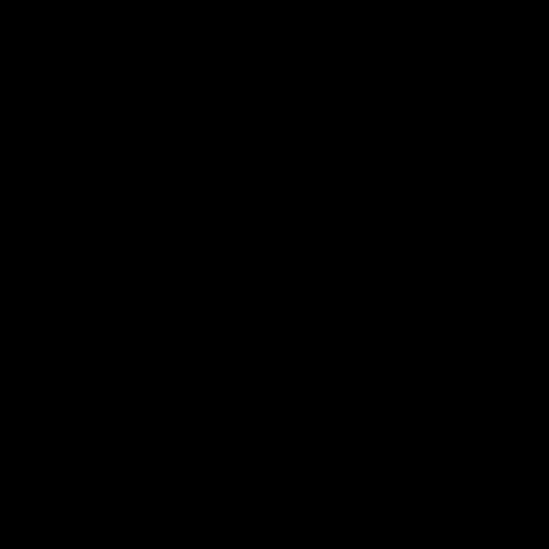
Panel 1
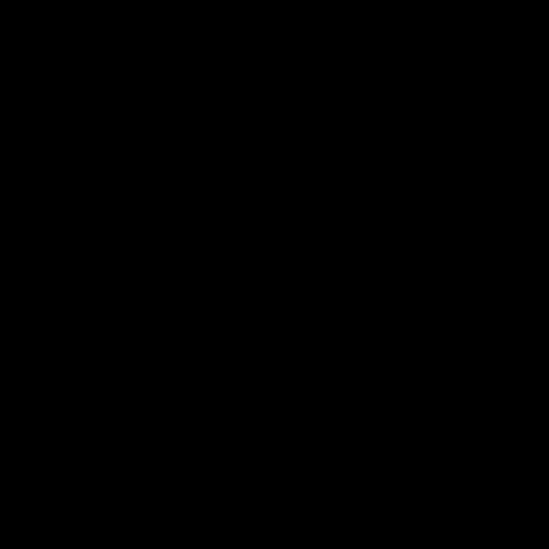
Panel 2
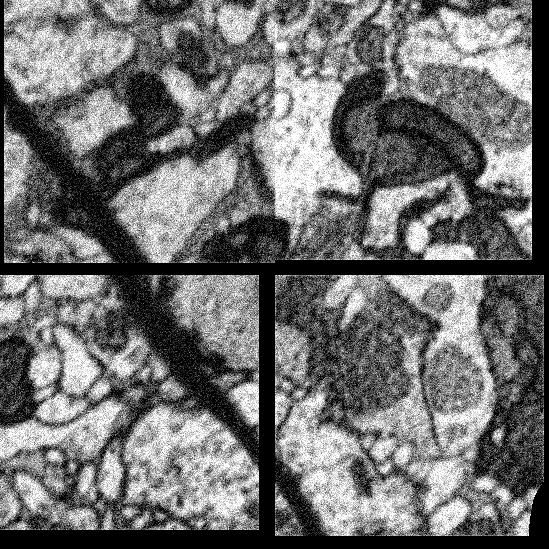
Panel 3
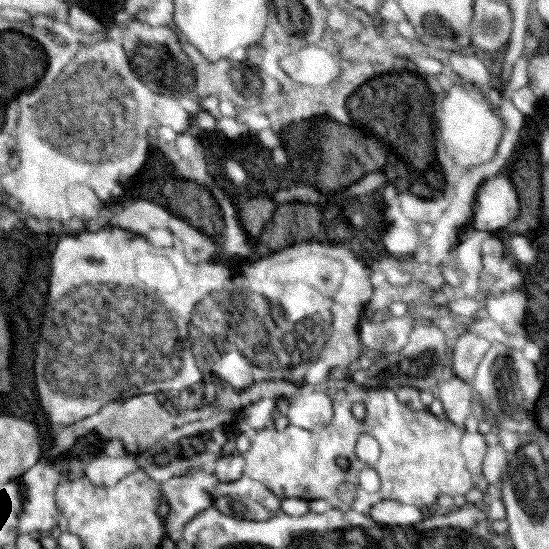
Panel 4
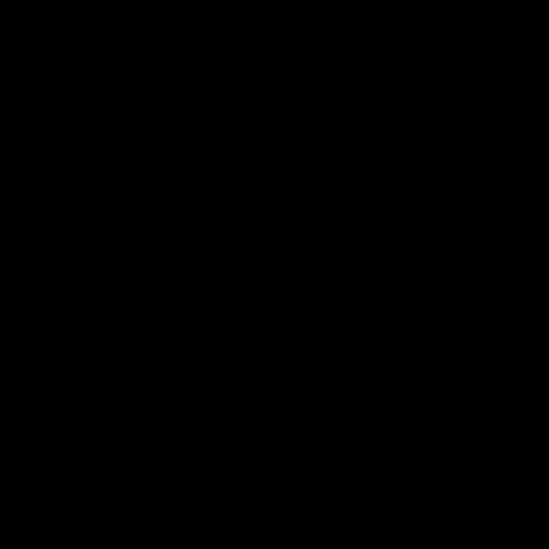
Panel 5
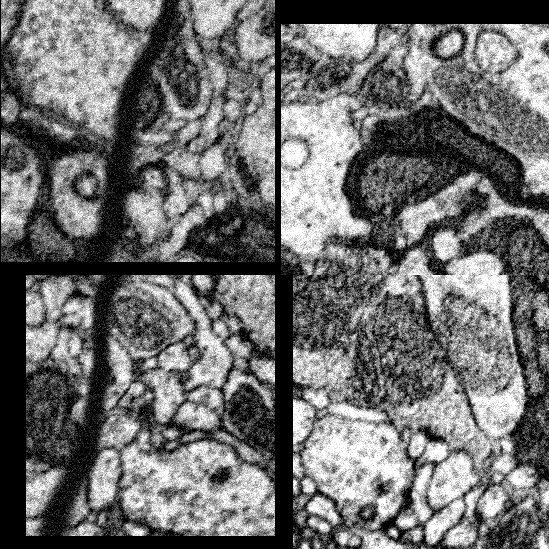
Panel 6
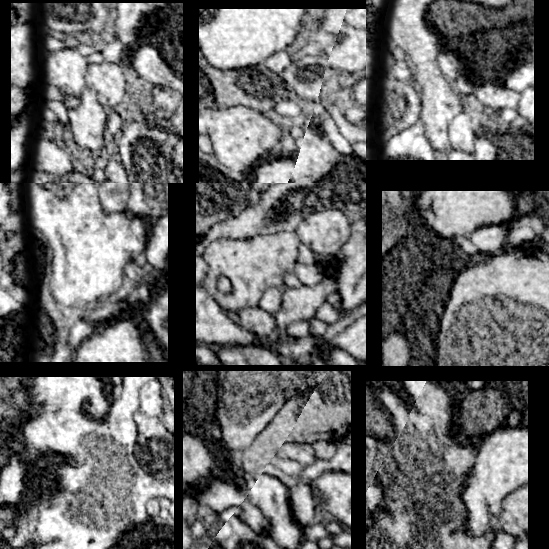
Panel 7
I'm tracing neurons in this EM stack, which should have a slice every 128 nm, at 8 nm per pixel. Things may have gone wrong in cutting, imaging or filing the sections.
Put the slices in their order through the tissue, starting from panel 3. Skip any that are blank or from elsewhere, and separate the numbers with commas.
3, 6, 7, 4

